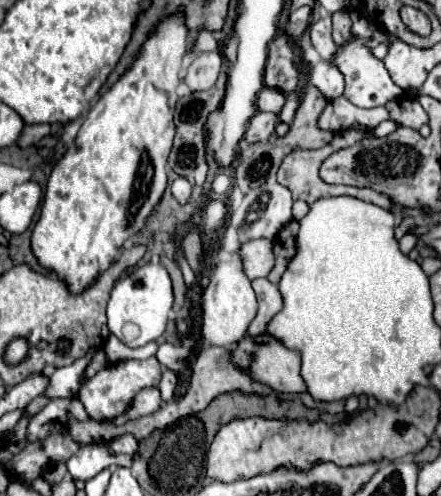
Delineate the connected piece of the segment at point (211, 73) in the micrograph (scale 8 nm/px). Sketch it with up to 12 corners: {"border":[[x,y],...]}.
{"border":[[197,54],[183,82],[209,90],[221,70],[221,54]]}

